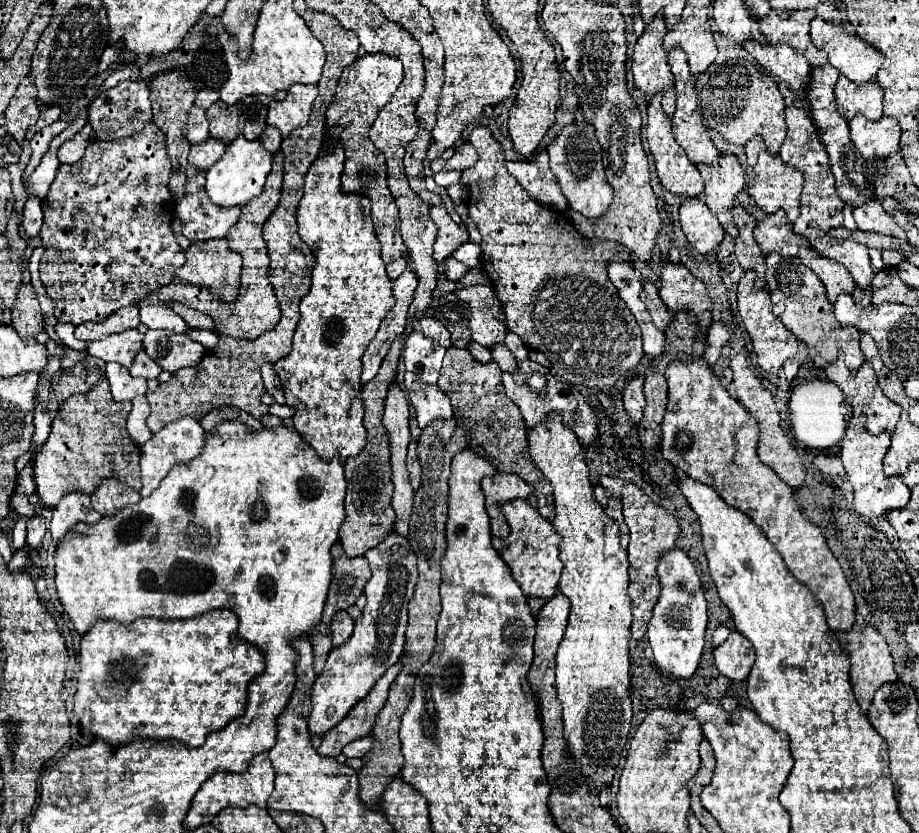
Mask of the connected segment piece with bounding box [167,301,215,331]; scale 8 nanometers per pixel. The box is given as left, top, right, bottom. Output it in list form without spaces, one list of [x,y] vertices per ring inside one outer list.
[[[175,301],[167,303],[167,307],[171,307],[175,313],[179,313],[179,317],[185,319],[187,327],[191,327],[191,329],[209,329],[209,331],[215,331],[215,323],[213,323],[213,319],[211,319],[209,315],[203,315],[201,311],[195,311],[195,309],[191,309],[191,307],[183,305],[183,303],[175,303]]]

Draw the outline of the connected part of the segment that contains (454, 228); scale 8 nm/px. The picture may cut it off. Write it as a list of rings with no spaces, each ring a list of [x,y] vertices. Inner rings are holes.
[[[429,207],[429,213],[431,213],[431,219],[435,221],[435,225],[439,227],[439,235],[437,235],[437,241],[435,241],[433,257],[437,259],[437,263],[441,263],[461,243],[469,241],[469,235],[467,235],[465,229],[461,229],[457,223],[453,223],[453,219],[445,211],[445,207]]]

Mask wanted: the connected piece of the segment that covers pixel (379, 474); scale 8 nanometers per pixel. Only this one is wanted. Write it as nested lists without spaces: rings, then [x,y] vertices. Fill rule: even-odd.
[[[407,333],[397,335],[395,341],[391,343],[389,353],[385,355],[377,375],[363,385],[363,403],[365,403],[365,429],[367,429],[367,445],[365,449],[345,461],[345,481],[347,481],[347,495],[345,495],[345,511],[347,517],[339,527],[339,541],[343,545],[343,551],[349,557],[363,555],[369,547],[375,547],[377,543],[383,541],[393,531],[393,521],[395,521],[395,511],[391,509],[391,495],[393,495],[393,483],[391,483],[391,463],[389,463],[389,437],[385,433],[385,427],[381,423],[383,419],[383,407],[385,407],[385,397],[395,381],[397,375],[397,363],[399,363],[399,353],[403,351],[403,343],[407,339]]]

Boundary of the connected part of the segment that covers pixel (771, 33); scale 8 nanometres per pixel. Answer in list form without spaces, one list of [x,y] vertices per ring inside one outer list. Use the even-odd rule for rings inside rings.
[[[811,11],[801,13],[775,13],[759,19],[759,31],[769,39],[769,43],[787,43],[797,49],[811,67],[821,67],[827,63],[827,55],[819,51],[809,39],[809,21],[813,19]]]

